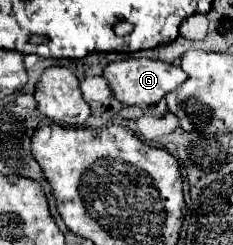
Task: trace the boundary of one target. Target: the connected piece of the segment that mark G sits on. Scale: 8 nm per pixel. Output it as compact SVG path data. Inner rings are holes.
M130 58L130 60L120 60L120 62L108 64L104 68L104 78L108 80L108 84L114 92L114 98L120 100L122 104L152 106L152 104L160 102L176 86L180 86L188 76L176 64L168 64L162 60L148 60L148 58Z

